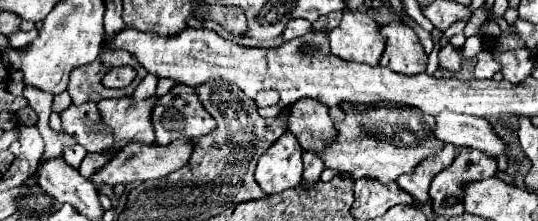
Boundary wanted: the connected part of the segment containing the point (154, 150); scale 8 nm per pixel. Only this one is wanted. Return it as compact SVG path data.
M174 141L168 145L144 145L144 143L128 143L118 155L114 155L102 169L98 169L90 181L94 183L96 189L100 189L100 185L110 185L116 187L120 183L128 185L128 183L136 183L136 181L148 181L148 179L158 179L162 175L168 175L170 171L178 171L178 167L182 167L182 163L186 163L186 159L190 159L190 151L192 151L192 141Z

